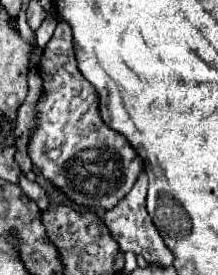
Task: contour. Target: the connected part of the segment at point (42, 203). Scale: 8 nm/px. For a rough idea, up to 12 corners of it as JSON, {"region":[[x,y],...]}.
{"region":[[21,176],[19,186],[41,210],[49,204],[47,194],[37,182]]}

